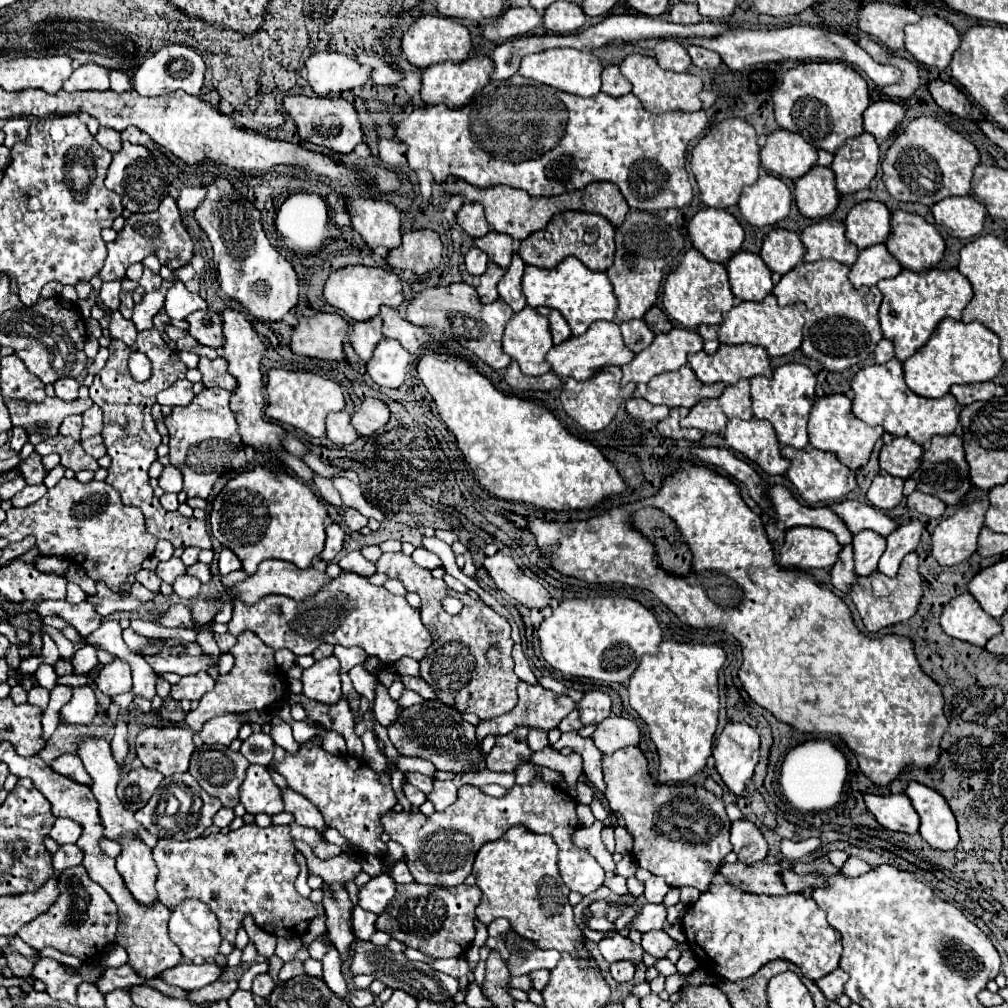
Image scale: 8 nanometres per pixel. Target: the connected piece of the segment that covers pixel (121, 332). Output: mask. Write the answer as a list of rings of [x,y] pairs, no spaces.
[[[118,310],[110,314],[110,326],[108,326],[108,330],[110,330],[112,338],[118,338],[118,340],[122,340],[128,346],[134,344],[136,334],[138,334],[136,328],[134,328],[134,322],[126,320]]]

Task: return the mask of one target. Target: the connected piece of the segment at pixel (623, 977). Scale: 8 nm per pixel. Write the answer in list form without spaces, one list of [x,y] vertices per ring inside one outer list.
[[[610,966],[610,974],[616,982],[624,984],[624,982],[630,982],[632,976],[634,976],[634,966]]]

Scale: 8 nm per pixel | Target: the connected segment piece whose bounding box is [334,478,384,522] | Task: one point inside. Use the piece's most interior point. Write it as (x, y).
(351, 494)

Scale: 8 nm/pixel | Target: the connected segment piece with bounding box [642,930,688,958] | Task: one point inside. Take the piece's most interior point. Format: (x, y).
(656, 942)

